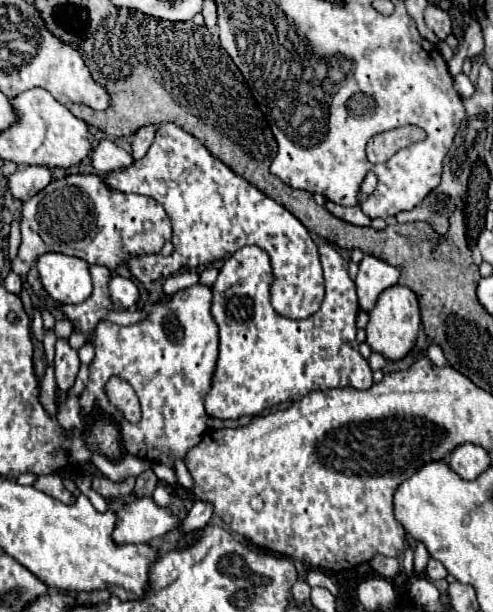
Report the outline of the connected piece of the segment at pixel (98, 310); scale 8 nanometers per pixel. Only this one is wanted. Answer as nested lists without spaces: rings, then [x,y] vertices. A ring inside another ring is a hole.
[[[92,264],[90,266],[90,276],[92,276],[92,282],[94,282],[94,290],[92,290],[90,298],[80,302],[80,304],[74,304],[74,306],[62,306],[64,314],[70,320],[74,320],[78,330],[84,330],[84,332],[92,332],[96,328],[96,324],[112,308],[110,292],[108,292],[110,270],[106,266]]]

